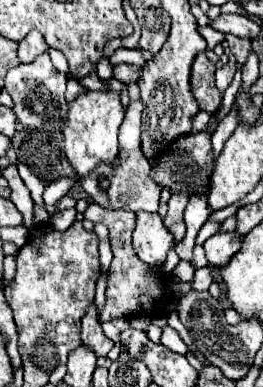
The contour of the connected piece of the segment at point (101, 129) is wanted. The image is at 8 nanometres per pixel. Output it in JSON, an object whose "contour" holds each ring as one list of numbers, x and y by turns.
{"contour":[[109,87,101,91,85,91,69,103,67,119,63,125,63,135,65,135,63,143,65,143,65,155,77,175,83,177,99,163,115,161,119,153,117,133,121,123,123,123,123,105,119,101,119,93,111,91]]}

